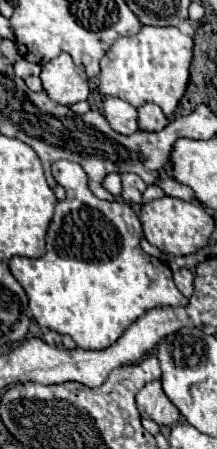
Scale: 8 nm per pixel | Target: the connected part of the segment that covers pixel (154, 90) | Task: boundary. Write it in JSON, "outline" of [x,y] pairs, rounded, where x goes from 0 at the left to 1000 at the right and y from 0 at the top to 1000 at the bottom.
{"outline":[[[659,58],[622,80],[594,85],[548,85],[502,116],[465,134],[465,169],[456,169],[456,200],[484,214],[539,214],[604,236],[641,241],[677,227],[724,232],[770,263],[797,258],[853,196],[871,183],[871,138],[889,125],[889,80],[825,71],[825,62],[714,62],[714,58]]]}

